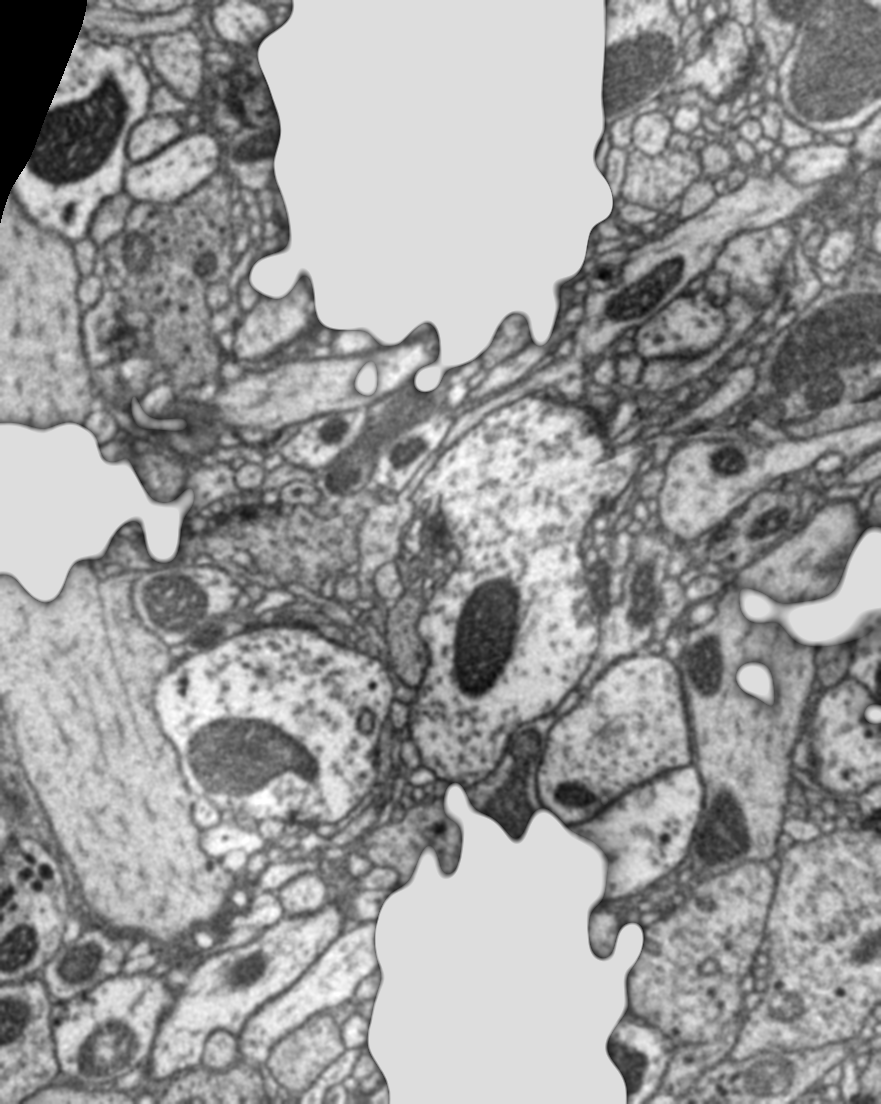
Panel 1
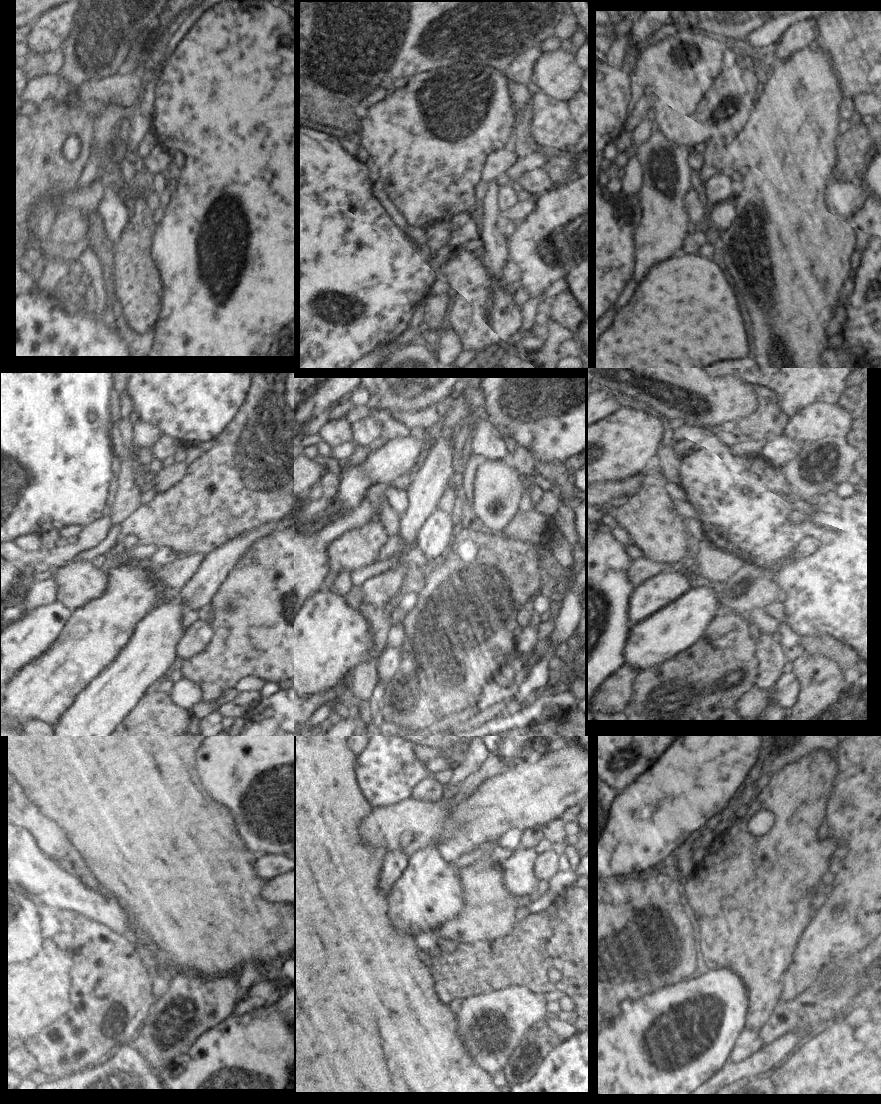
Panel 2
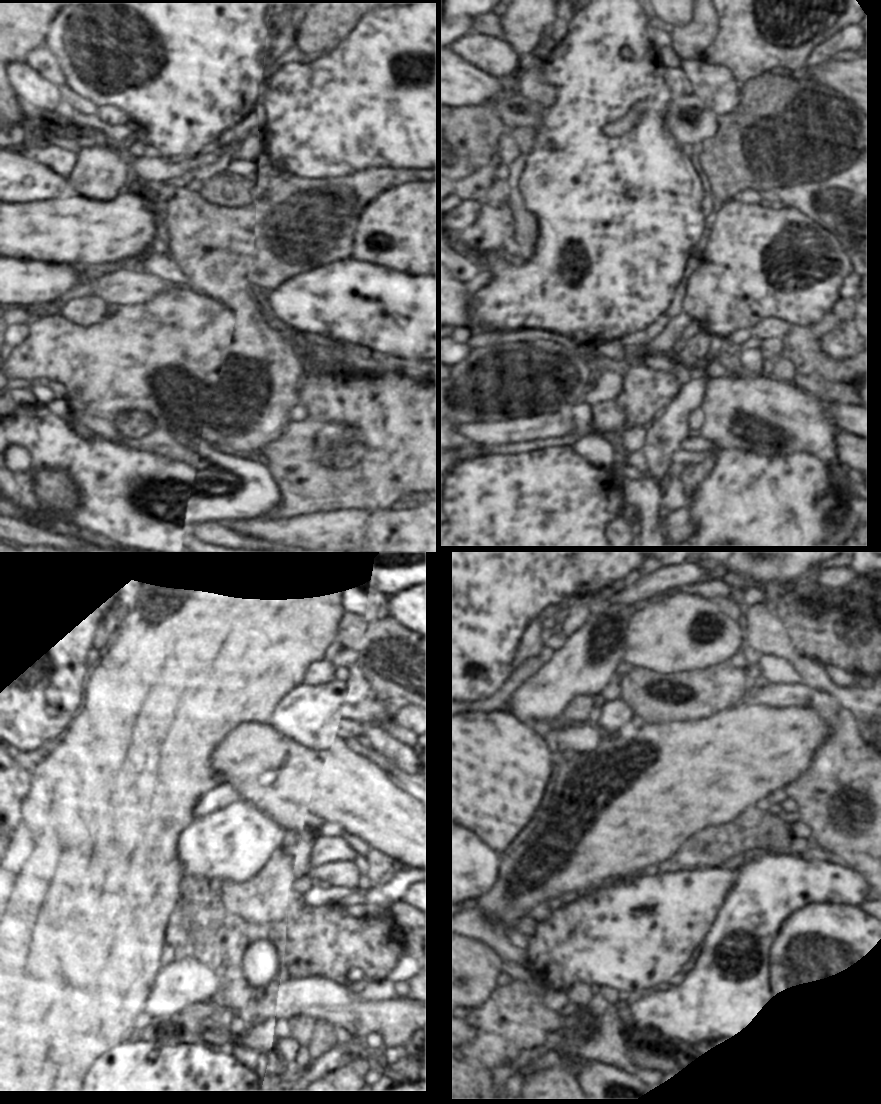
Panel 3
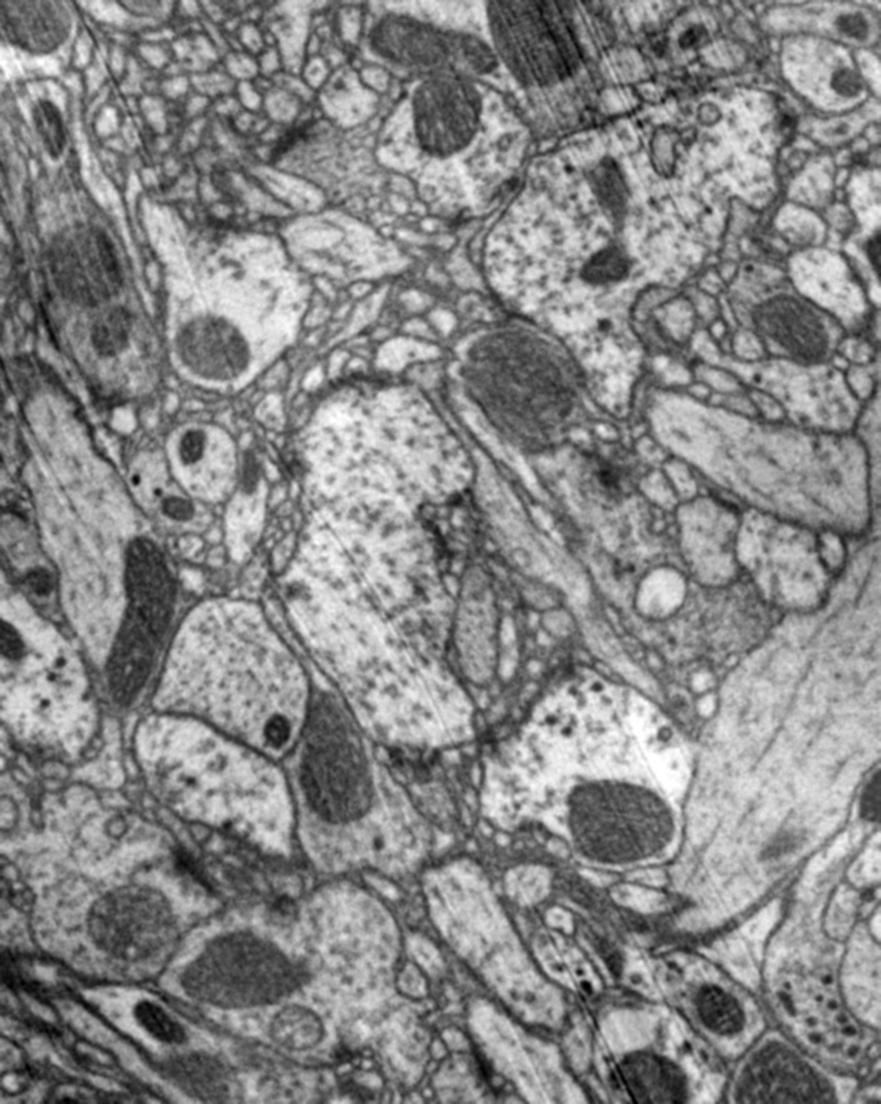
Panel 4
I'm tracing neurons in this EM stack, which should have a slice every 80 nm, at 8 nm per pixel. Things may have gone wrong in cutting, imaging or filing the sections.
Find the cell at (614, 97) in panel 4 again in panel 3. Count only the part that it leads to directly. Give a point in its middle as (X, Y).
(692, 122)

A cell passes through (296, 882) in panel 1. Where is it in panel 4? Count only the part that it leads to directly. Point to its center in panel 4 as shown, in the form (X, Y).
(528, 883)

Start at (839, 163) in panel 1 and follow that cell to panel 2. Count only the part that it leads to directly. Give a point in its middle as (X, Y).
(382, 465)

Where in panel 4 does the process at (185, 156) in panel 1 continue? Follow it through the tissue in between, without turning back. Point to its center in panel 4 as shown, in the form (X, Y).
(821, 277)

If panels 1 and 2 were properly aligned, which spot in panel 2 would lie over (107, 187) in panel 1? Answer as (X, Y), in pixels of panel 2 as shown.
(613, 659)

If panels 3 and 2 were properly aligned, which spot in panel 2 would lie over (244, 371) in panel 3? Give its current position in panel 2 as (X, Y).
(645, 926)

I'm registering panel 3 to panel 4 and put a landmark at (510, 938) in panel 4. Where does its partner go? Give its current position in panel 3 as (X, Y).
(66, 208)

